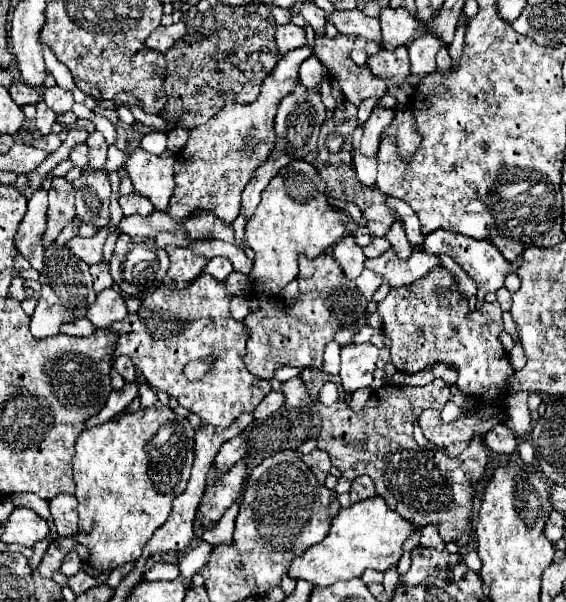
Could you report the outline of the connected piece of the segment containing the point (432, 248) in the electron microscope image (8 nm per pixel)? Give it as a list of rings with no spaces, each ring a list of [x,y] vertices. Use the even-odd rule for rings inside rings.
[[[437,229],[437,231],[429,233],[429,235],[425,237],[423,249],[425,249],[427,253],[433,253],[433,255],[435,255],[435,253],[445,253],[445,255],[449,255],[457,265],[461,265],[463,271],[465,271],[471,279],[475,279],[475,283],[477,283],[477,303],[479,303],[479,305],[483,303],[483,299],[485,299],[485,295],[487,295],[489,291],[497,291],[499,287],[503,287],[505,277],[507,277],[509,273],[517,271],[517,267],[519,267],[519,263],[521,263],[521,261],[515,261],[515,263],[505,261],[505,257],[503,257],[503,255],[491,245],[491,241],[487,241],[487,239],[479,241],[479,239],[465,237],[465,235],[459,235],[459,233],[455,233],[455,231],[449,231],[449,229]]]

